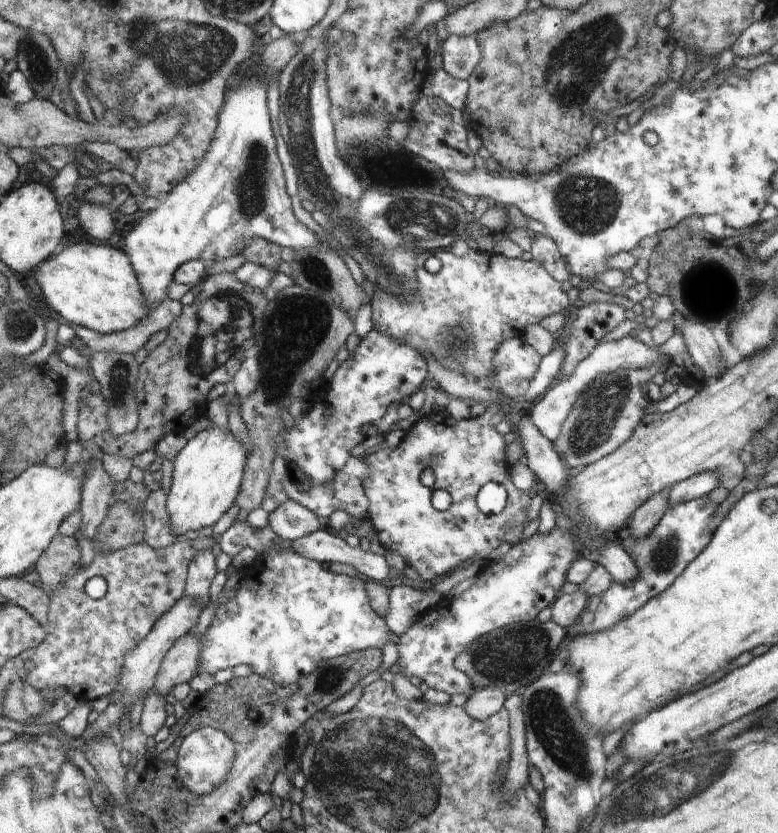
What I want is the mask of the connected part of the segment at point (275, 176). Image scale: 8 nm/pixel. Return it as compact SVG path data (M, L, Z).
M235 74L230 78L229 89L225 92L225 104L219 113L216 134L213 136L209 152L202 162L167 194L166 200L142 218L134 230L126 235L124 242L128 253L125 253L137 274L147 305L152 308L164 295L167 296L168 286L174 281L178 268L185 262L202 259L206 264L213 264L226 260L242 253L251 241L257 238L294 250L330 247L304 224L300 224L292 214L290 196L286 192L284 174L276 156L274 134L270 128L270 116L266 108L266 86L254 76L246 78Z

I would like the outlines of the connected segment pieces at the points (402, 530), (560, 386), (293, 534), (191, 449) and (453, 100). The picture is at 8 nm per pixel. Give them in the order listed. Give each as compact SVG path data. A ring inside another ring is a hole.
M492 401L486 404L486 410L477 416L476 418L466 418L462 420L455 420L448 411L430 411L429 413L420 416L419 419L414 422L414 424L406 430L406 434L402 441L394 448L390 449L386 446L382 446L382 448L378 448L374 450L372 454L368 454L364 458L367 462L369 471L368 476L363 480L363 489L368 499L368 516L373 524L373 528L377 533L377 538L381 542L382 546L389 553L396 552L396 554L400 554L402 558L404 558L404 562L406 566L414 568L416 572L419 574L418 583L430 582L430 580L434 580L436 576L444 576L444 572L448 572L448 570L454 570L460 562L466 562L466 560L475 560L478 559L478 556L482 556L482 560L486 560L486 556L494 550L494 548L498 548L500 544L504 542L520 543L522 539L522 532L525 532L525 528L530 523L526 519L526 512L528 511L528 507L530 506L530 502L532 499L533 493L529 493L527 491L518 490L517 487L514 486L513 482L510 482L510 466L506 468L506 456L504 456L504 452L506 452L507 444L504 442L504 437L496 431L496 424L498 424L501 420L504 419L504 411L502 411L501 403L498 401ZM434 456L438 461L437 466L432 466L430 459ZM426 468L432 468L433 473L435 474L435 485L434 488L426 487L420 481L420 475L422 471ZM492 481L505 486L507 490L507 503L506 506L502 509L502 512L499 512L497 515L485 515L483 512L480 512L478 505L476 504L476 495L478 491L484 484L491 483ZM435 489L444 489L451 496L451 503L447 510L439 511L434 509L434 506L430 502L432 493Z
M628 334L618 340L608 340L598 343L590 354L581 360L572 371L569 377L563 381L555 382L545 393L544 397L538 402L531 412L531 421L537 426L538 432L542 433L551 443L553 443L560 434L561 426L566 417L571 414L575 407L577 398L584 393L595 380L606 373L611 373L617 369L641 369L651 367L654 363L661 363L663 354L652 350L648 342L636 339L632 334Z
M290 498L269 514L267 525L276 535L288 541L308 537L310 533L324 527L323 520L313 511Z
M214 424L199 432L184 445L173 460L172 485L167 494L169 523L176 537L184 538L188 530L202 532L203 528L213 527L224 516L224 512L237 501L236 496L238 496L238 490L241 490L240 482L243 481L247 461L248 455L235 436L229 430L223 431Z
M438 68L422 86L422 97L438 97L447 105L463 110L467 99L469 84L467 80L450 76Z

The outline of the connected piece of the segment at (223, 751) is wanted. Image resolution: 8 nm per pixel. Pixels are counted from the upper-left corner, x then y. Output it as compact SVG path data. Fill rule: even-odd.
M215 727L195 729L186 736L178 750L176 766L184 786L193 793L209 795L223 783L230 774L235 761L236 743L226 732Z

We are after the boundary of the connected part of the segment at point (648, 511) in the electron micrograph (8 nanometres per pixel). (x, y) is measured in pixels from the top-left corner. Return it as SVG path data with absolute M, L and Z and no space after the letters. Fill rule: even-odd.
M671 488L662 489L656 496L652 496L644 505L634 512L626 527L625 533L635 539L646 536L658 524L669 507L669 492Z

